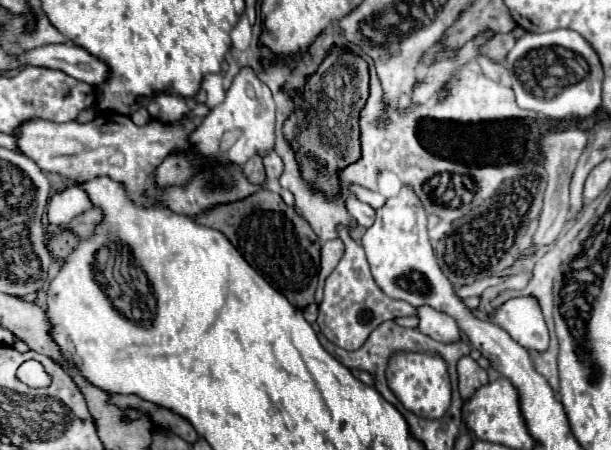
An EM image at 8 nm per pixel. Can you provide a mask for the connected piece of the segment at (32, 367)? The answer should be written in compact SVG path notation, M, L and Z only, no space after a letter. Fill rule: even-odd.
M38 360L22 362L16 370L16 378L30 388L46 388L52 382L50 374L44 370L44 366Z

